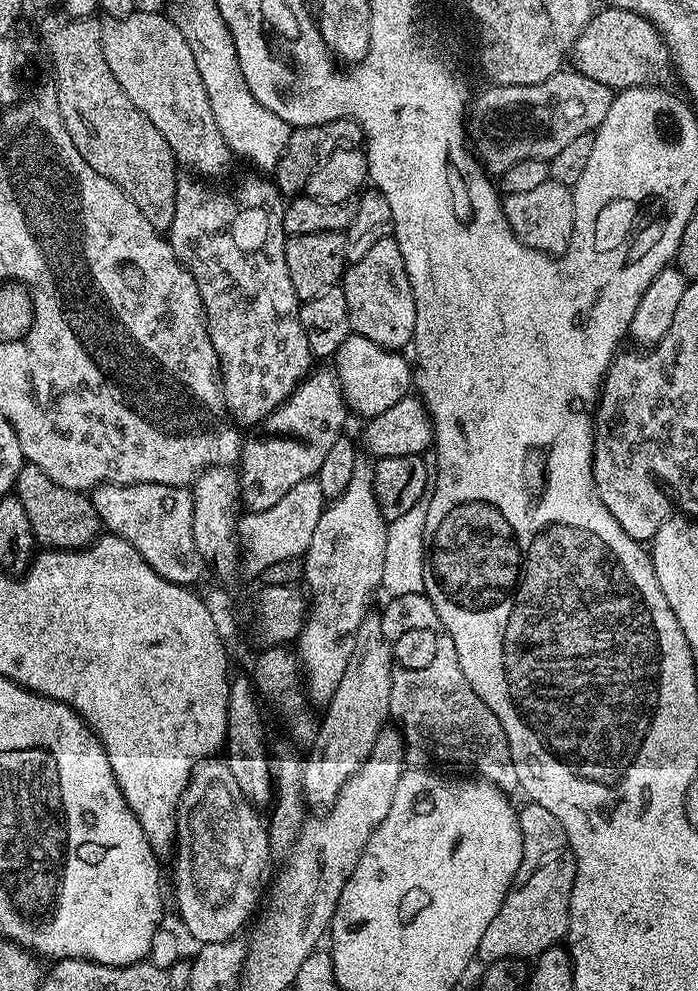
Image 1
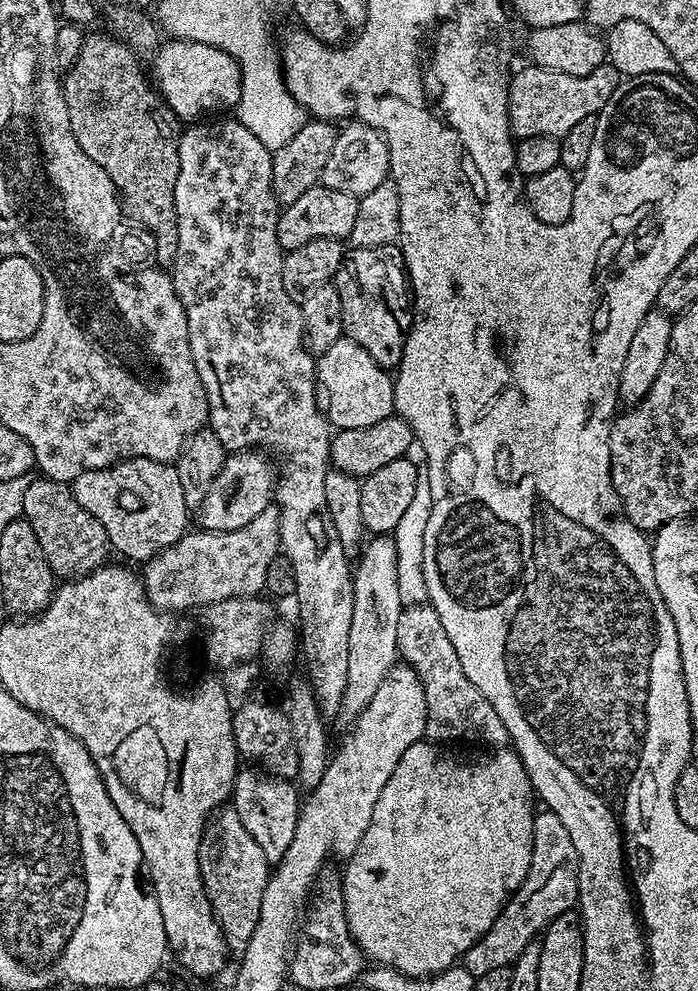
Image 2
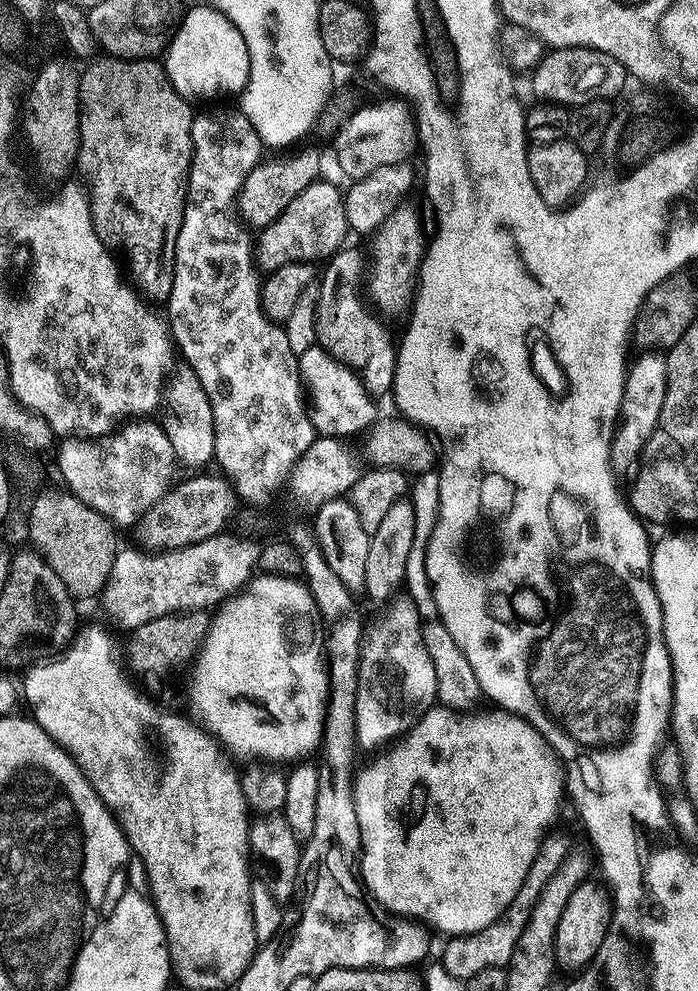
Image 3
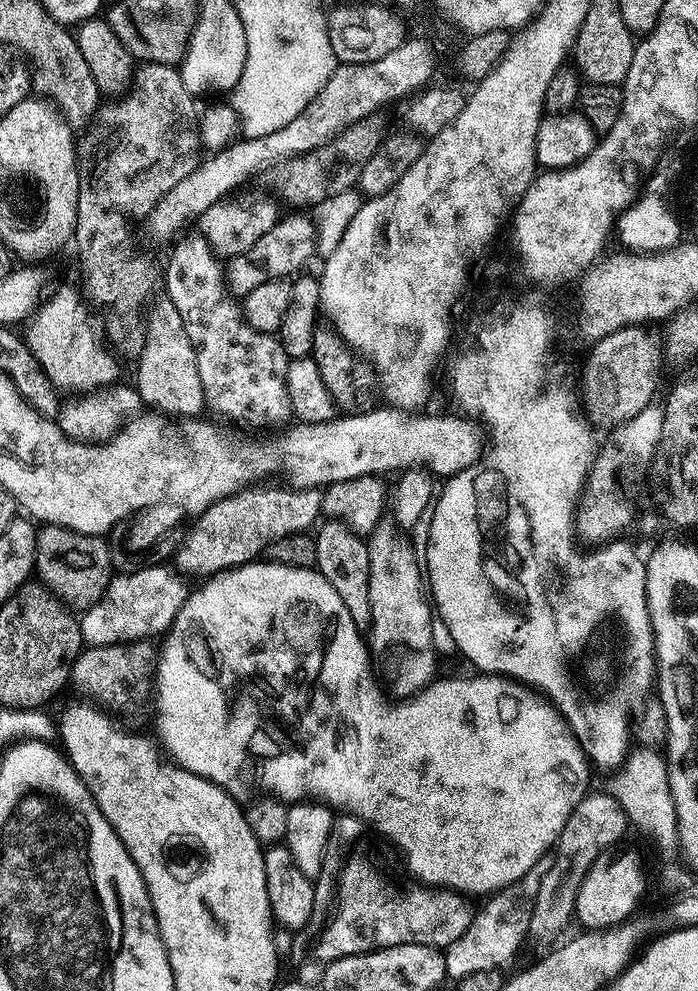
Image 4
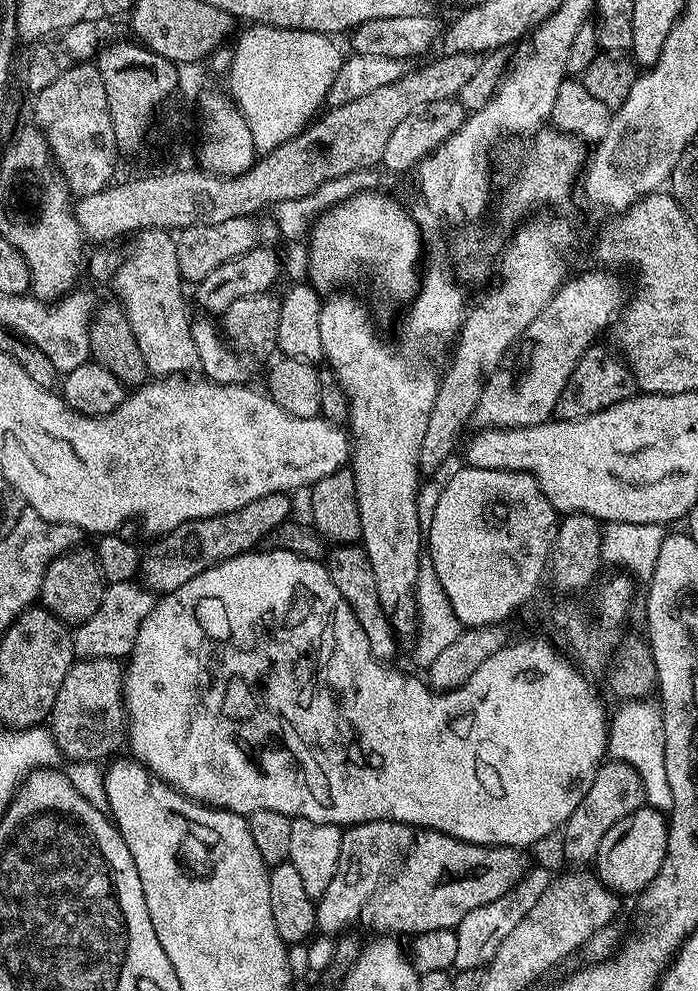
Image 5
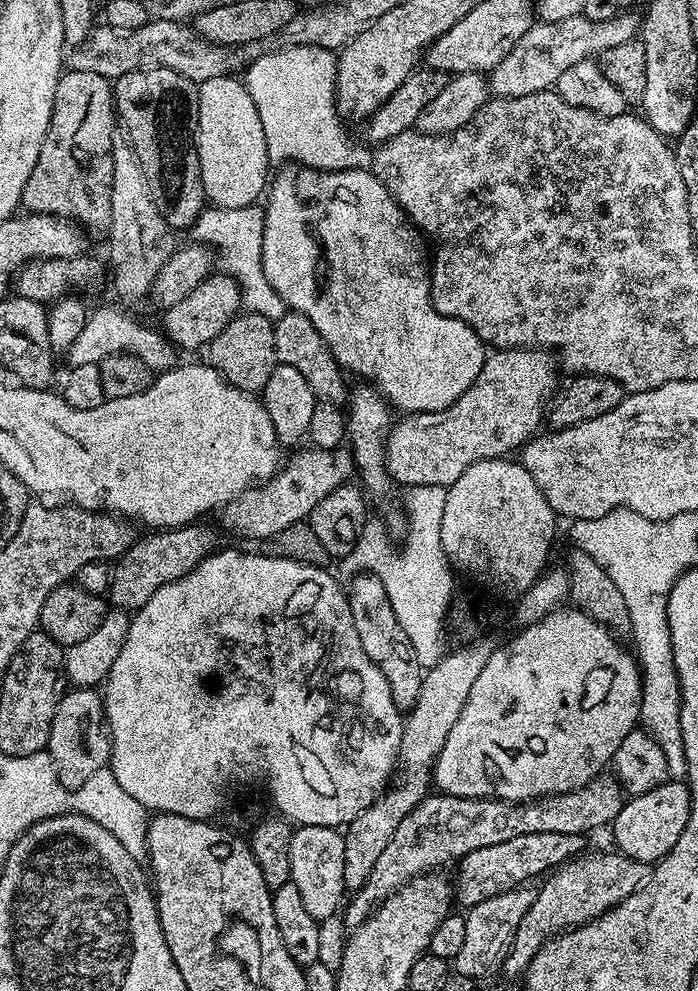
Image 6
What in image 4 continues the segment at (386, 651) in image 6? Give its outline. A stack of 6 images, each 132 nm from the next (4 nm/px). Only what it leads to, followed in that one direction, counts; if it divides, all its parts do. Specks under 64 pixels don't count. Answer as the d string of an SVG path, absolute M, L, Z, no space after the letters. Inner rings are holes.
M328 518L315 529L314 539L316 571L324 575L326 582L330 582L334 590L338 590L342 603L346 605L346 610L350 610L350 618L354 618L357 628L367 629L371 625L372 615L370 614L370 554L365 537L355 532L349 524L344 524L339 519Z

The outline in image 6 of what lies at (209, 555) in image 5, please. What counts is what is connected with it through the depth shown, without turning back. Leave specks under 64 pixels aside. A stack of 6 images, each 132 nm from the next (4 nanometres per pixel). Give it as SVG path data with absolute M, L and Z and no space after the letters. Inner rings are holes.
M193 522L183 528L152 530L147 533L149 536L141 540L140 537L133 539L111 565L112 584L106 593L107 599L120 610L135 610L146 606L146 602L150 602L150 598L154 598L162 586L182 578L187 572L193 572L209 554L217 551L217 529L213 528L207 528L204 522Z

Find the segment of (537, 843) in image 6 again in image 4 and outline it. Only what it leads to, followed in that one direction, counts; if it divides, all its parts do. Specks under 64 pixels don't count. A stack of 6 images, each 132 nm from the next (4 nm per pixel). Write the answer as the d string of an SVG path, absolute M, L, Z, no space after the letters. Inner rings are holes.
M367 860L344 872L342 892L348 892L348 900L344 900L348 902L348 914L342 914L342 922L328 923L325 929L320 930L315 959L329 962L346 955L371 952L380 947L402 946L410 942L429 944L443 950L466 934L466 926L470 926L474 912L473 909L460 908L461 897L457 893L435 890L430 886L412 886L416 888L399 892L391 888L372 868Z

